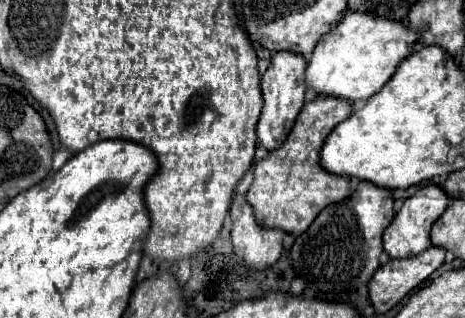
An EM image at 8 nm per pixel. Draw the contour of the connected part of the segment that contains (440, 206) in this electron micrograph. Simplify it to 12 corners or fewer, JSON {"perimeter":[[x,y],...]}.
{"perimeter":[[435,184],[407,198],[383,232],[389,258],[431,246],[449,196]]}

